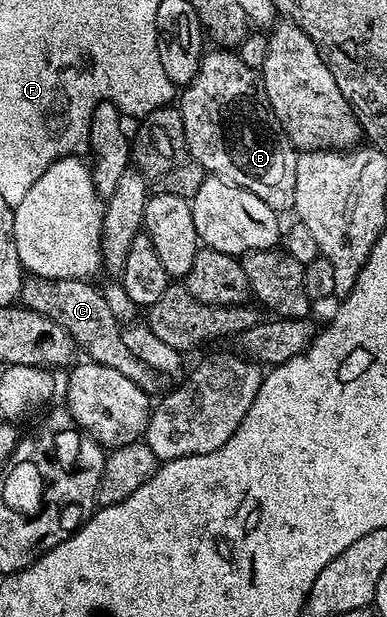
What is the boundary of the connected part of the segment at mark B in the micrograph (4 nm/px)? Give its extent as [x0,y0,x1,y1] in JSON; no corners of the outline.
[177,48,297,212]

